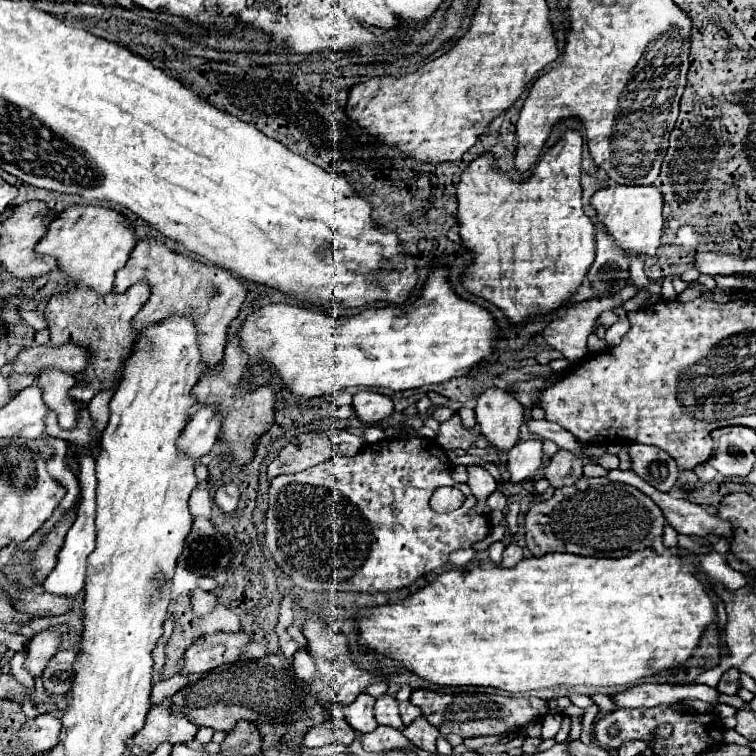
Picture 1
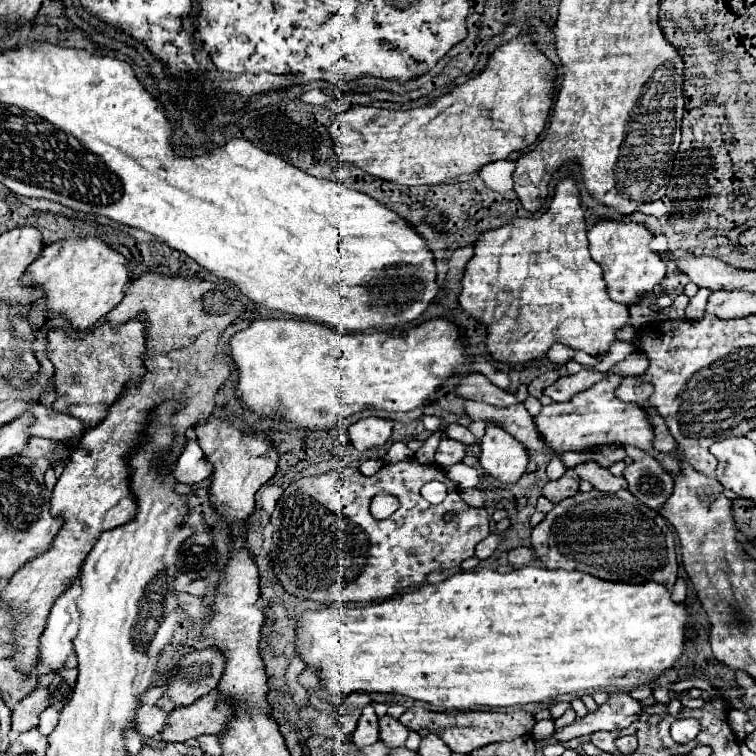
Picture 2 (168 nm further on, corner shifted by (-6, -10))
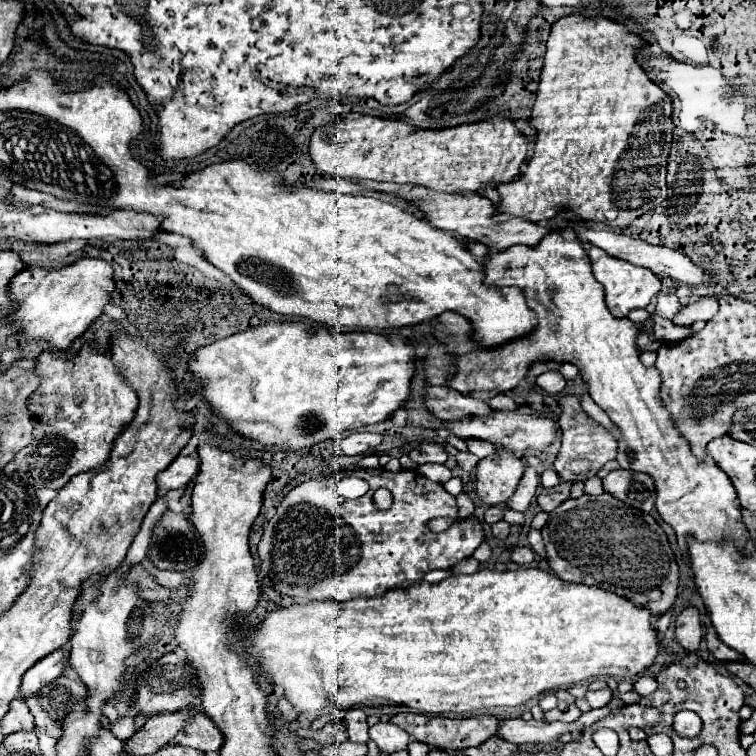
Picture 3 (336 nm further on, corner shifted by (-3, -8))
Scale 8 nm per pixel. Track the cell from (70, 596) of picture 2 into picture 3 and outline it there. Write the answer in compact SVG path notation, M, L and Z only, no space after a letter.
M68 646L54 650L52 654L48 654L46 658L42 658L38 664L34 664L34 668L30 668L24 676L22 676L22 686L18 690L18 698L24 700L36 692L40 692L44 686L48 686L54 678L58 678L64 670L64 656L68 652Z

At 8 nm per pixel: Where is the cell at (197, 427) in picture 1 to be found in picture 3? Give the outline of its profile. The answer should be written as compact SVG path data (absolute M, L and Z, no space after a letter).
M178 456L166 470L156 476L160 490L184 488L198 472L198 460L190 456Z

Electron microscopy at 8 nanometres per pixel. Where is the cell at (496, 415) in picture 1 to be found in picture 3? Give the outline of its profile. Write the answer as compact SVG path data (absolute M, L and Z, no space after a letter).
M498 448L498 454L484 458L476 466L474 490L486 506L504 504L518 488L524 474L524 460L510 454L510 450Z

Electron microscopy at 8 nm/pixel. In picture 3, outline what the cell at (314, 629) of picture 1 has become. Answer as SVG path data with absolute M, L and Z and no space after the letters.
M330 722L328 726L324 726L324 728L318 730L318 732L302 730L300 726L294 726L294 724L290 724L290 728L292 728L292 732L298 734L300 738L310 738L310 740L322 744L322 746L328 746L328 744L340 744L340 742L346 740L346 730L344 730L342 722Z

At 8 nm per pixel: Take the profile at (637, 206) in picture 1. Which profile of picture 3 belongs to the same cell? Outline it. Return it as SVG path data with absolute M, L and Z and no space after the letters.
M594 248L588 250L588 256L592 262L594 278L604 286L606 306L610 314L614 314L616 318L626 318L628 312L634 308L646 308L650 300L660 292L660 280L650 270L638 268L630 262L622 262L618 258L610 258L608 254L602 254L602 250L594 250Z

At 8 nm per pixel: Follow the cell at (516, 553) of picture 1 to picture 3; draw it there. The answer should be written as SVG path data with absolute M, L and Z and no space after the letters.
M514 548L512 552L512 562L516 562L518 566L528 566L534 562L534 552L532 548Z

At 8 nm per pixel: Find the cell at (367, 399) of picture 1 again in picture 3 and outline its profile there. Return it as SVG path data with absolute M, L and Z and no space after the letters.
M354 432L346 440L340 440L338 446L342 454L346 456L360 456L368 450L374 450L382 442L382 434L370 434L370 432Z

